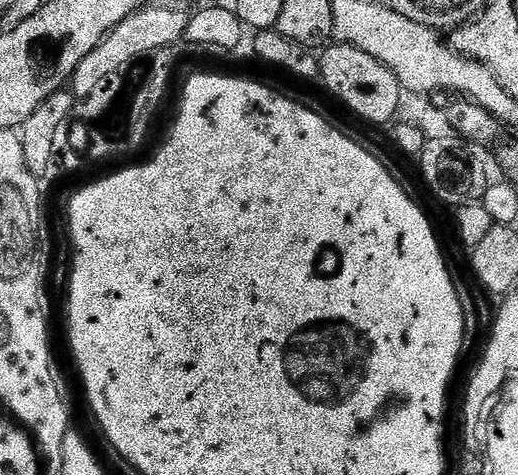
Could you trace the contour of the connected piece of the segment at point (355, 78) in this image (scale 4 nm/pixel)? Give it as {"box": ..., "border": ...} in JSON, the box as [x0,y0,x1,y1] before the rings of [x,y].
{"box":[319,44,401,125],"border":[[[328,44],[319,57],[319,77],[324,87],[345,108],[352,109],[357,116],[364,117],[375,125],[383,125],[386,121],[396,120],[395,112],[399,109],[399,93],[401,94],[400,83],[393,75],[393,71],[377,63],[373,55],[365,55],[365,51],[352,45]]]}

